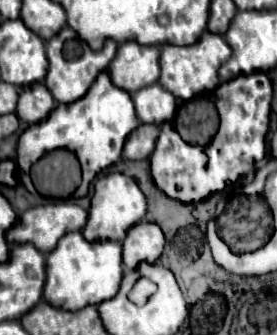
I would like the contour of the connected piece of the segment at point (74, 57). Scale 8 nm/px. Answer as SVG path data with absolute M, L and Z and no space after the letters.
M63 27L51 41L47 41L47 59L49 59L49 71L45 77L47 89L51 89L51 95L55 97L57 103L73 103L79 97L87 93L95 77L107 69L111 59L115 57L117 43L107 41L101 51L93 51L85 41L77 37L77 33L69 27Z

